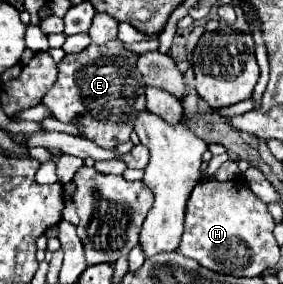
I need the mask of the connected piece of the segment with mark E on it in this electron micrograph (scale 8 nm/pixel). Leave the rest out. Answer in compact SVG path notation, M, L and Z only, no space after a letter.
M111 39L105 45L91 45L81 53L65 55L57 67L59 79L43 97L53 117L73 123L103 149L115 149L115 145L129 141L137 113L145 109L145 83L139 71L135 71L135 53L123 49L119 39Z

